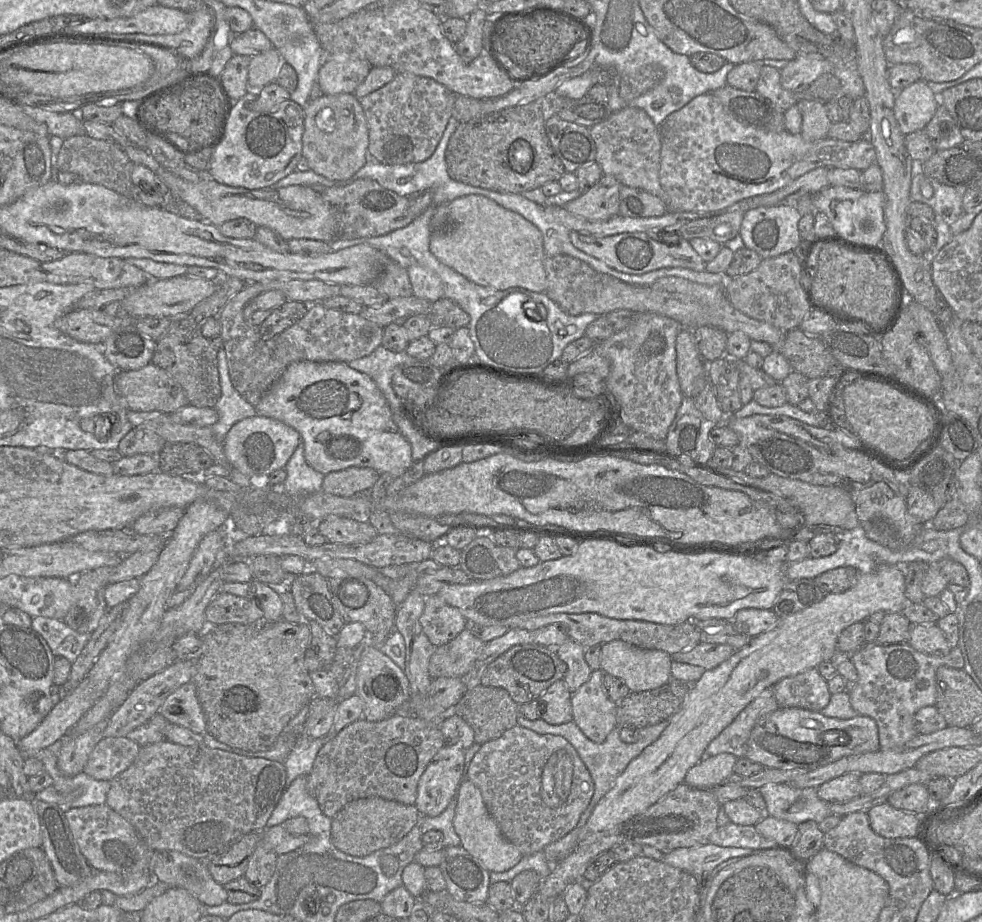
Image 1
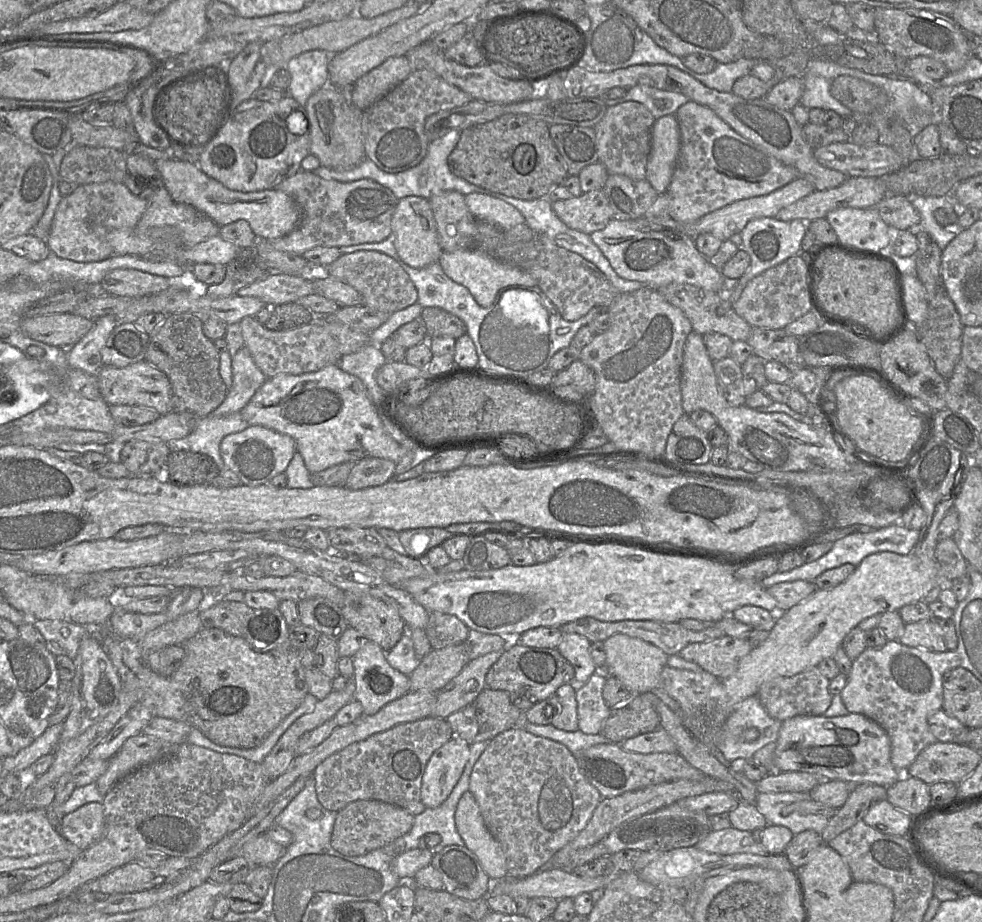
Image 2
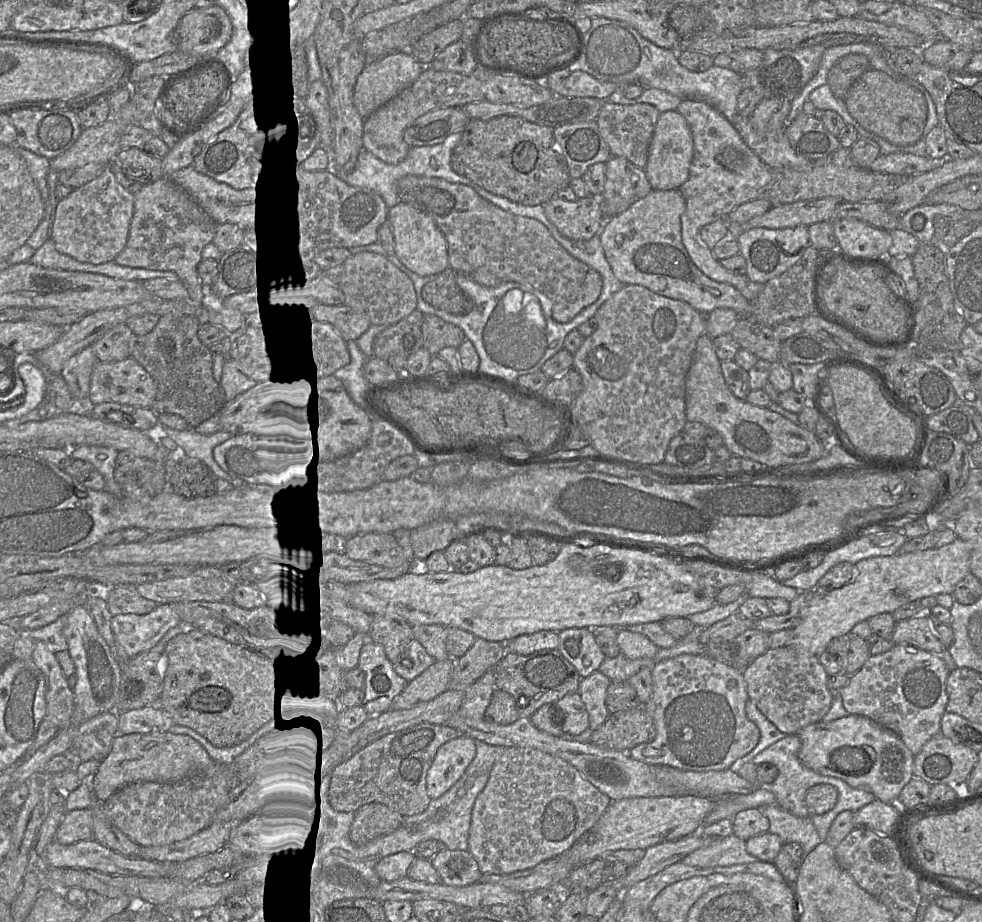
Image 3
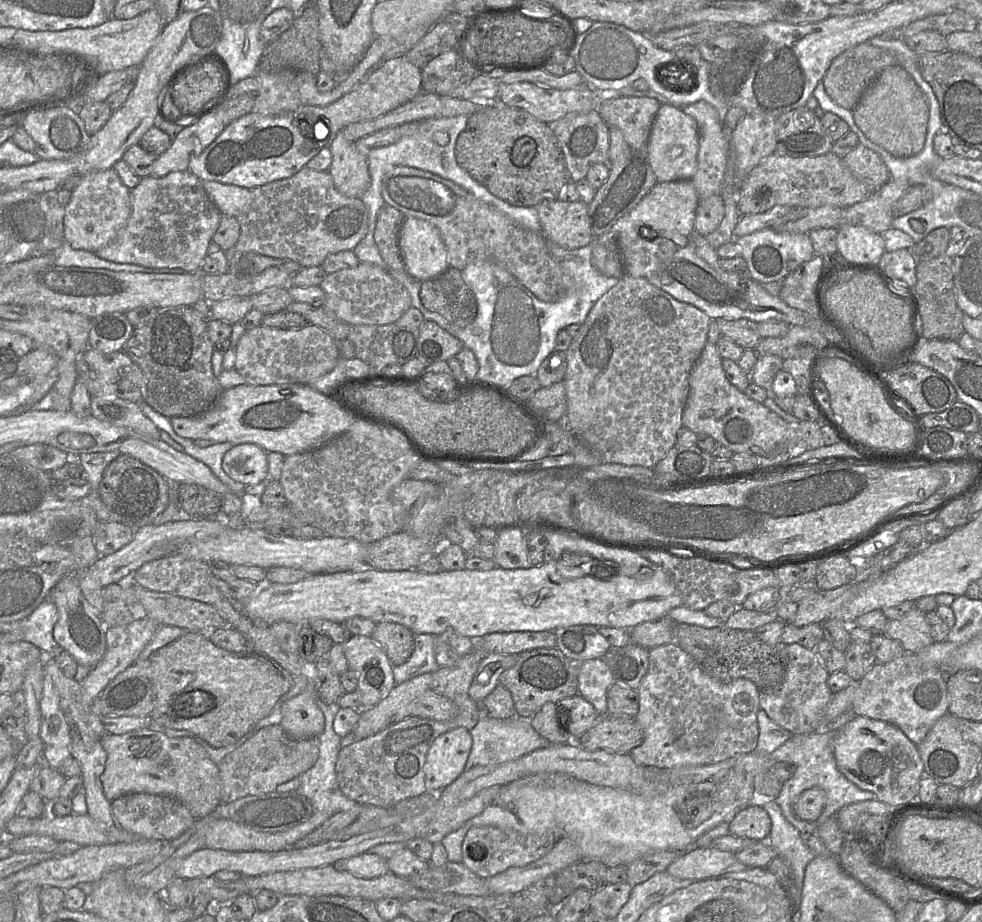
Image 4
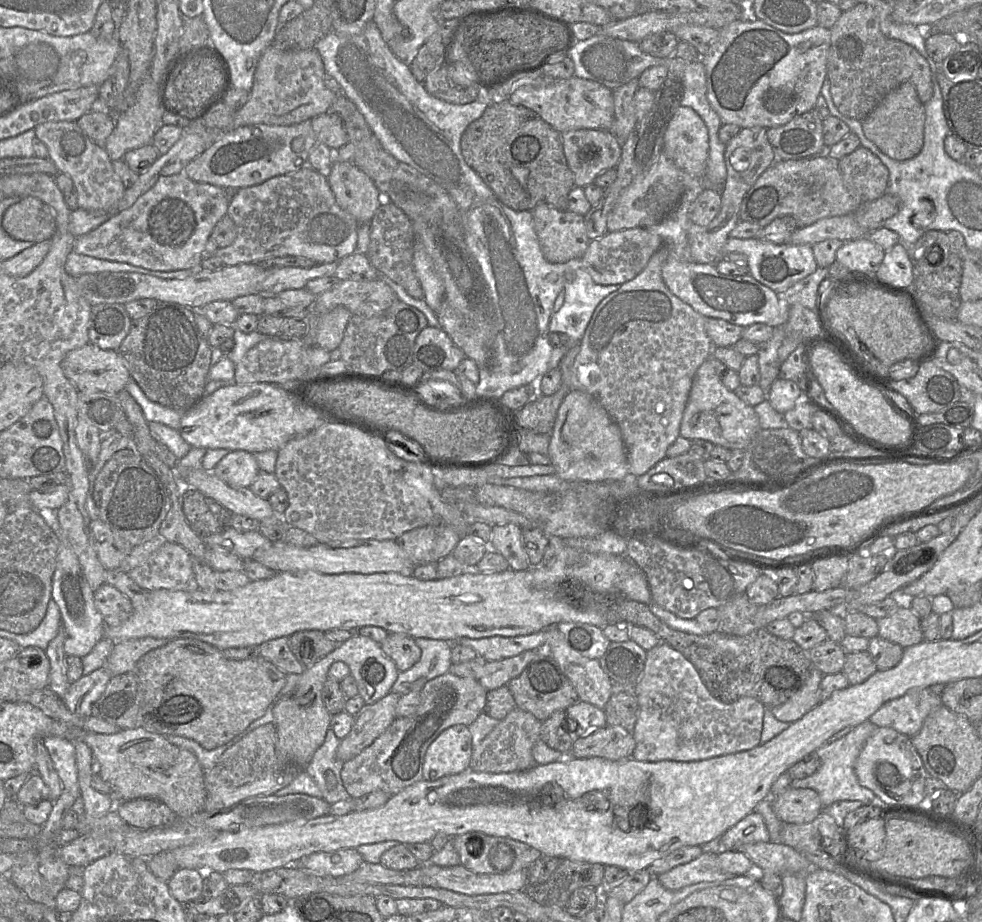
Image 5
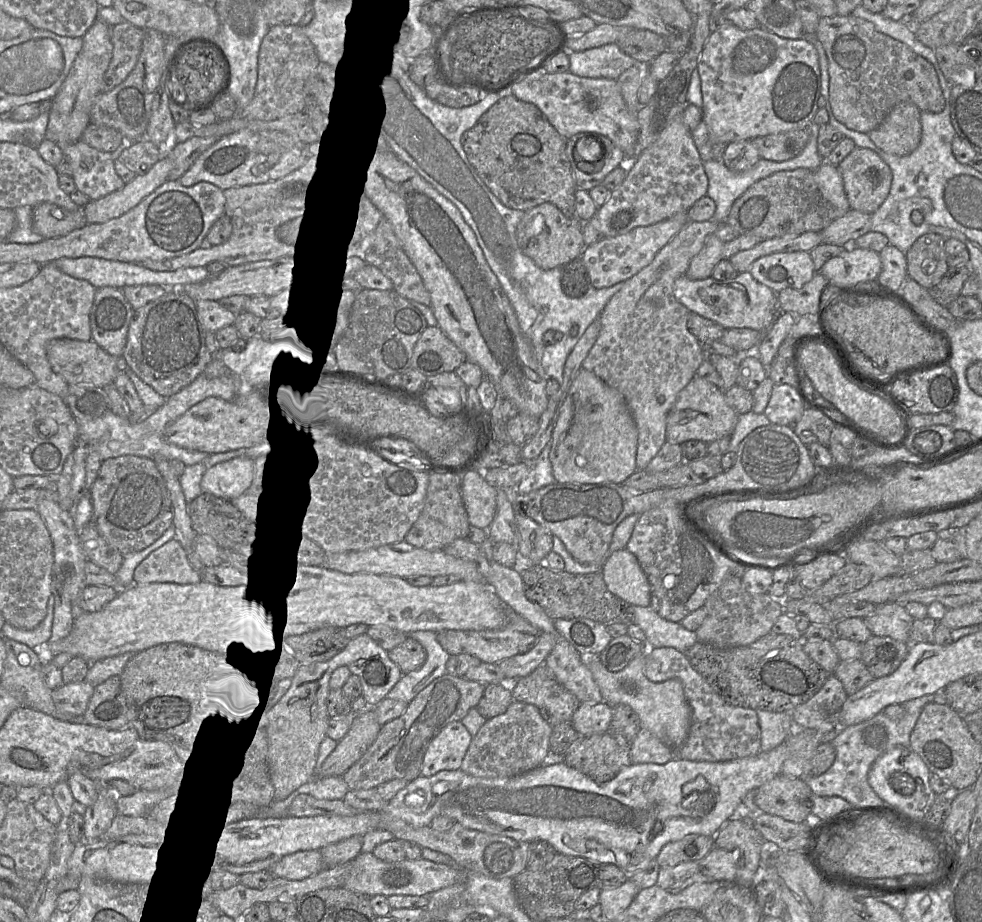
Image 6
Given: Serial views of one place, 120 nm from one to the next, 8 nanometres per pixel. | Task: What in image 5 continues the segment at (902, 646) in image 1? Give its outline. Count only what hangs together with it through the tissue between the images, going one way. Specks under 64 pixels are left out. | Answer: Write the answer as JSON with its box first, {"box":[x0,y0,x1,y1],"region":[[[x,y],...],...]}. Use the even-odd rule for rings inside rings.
{"box":[868,688,941,737],"region":[[[914,688],[884,703],[868,721],[877,727],[892,728],[913,737],[920,731],[930,712],[940,705],[941,697],[931,692],[930,688]]]}

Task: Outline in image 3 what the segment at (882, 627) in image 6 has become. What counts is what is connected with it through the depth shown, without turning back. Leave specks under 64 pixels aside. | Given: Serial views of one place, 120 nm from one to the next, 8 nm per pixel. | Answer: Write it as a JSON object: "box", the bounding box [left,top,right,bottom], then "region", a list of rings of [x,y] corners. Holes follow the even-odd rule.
{"box":[892,613,946,655],"region":[[[927,613],[896,622],[892,641],[895,644],[911,645],[938,655],[946,650],[934,632]]]}

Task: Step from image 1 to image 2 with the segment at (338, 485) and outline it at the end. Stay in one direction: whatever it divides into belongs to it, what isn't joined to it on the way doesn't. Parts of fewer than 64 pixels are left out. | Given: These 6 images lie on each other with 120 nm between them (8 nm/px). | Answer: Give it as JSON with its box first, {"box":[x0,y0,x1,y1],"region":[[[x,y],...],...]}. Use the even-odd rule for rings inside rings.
{"box":[345,457,395,490],"region":[[[368,457],[361,459],[351,470],[345,487],[359,490],[382,485],[394,478],[395,467],[395,462],[384,458]]]}

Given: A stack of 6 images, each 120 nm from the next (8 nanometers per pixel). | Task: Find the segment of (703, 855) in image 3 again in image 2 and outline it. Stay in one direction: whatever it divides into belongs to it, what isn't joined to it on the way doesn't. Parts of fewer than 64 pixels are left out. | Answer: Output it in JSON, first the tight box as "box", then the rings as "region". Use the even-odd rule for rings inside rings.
{"box":[694,827,768,855],"region":[[[733,827],[710,831],[694,846],[705,852],[719,855],[739,853],[768,855],[767,850],[754,840],[750,831],[738,830]]]}

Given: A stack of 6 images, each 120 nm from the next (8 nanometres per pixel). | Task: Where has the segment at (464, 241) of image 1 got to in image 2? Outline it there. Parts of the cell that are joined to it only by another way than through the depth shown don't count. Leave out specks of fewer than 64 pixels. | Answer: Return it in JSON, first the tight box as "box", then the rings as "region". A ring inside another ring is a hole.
{"box":[438,193,537,307],"region":[[[470,193],[464,196],[468,209],[480,221],[502,229],[525,223],[523,215],[501,199],[481,193]],[[480,250],[443,251],[438,263],[444,273],[456,283],[466,287],[482,307],[490,307],[501,289],[537,285],[537,281],[529,273],[516,266],[497,260]]]}

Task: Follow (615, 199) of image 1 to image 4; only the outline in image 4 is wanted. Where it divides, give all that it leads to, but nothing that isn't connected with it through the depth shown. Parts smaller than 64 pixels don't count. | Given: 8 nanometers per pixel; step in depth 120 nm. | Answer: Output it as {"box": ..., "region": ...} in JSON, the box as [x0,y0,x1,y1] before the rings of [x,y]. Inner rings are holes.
{"box":[537,200,593,249],"region":[[[546,200],[537,206],[542,234],[565,249],[578,249],[593,241],[588,204]]]}

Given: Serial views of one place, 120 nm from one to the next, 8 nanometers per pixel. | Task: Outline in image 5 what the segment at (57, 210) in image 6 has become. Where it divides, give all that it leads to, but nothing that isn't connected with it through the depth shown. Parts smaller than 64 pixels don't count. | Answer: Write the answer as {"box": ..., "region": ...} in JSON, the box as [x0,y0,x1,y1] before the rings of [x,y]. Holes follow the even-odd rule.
{"box":[2,196,56,243],"region":[[[26,196],[5,211],[2,227],[15,240],[38,243],[52,239],[56,216],[42,200]]]}

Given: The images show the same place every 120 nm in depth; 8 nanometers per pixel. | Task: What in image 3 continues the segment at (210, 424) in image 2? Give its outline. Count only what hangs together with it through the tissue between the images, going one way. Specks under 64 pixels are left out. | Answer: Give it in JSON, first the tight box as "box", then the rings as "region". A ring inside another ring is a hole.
{"box":[158,421,235,485],"region":[[[160,421],[158,424],[163,427],[168,437],[183,449],[187,457],[197,458],[202,461],[212,470],[217,478],[226,480],[233,485],[231,476],[215,461],[213,451],[217,445],[229,440],[235,435],[223,430],[219,430],[211,435],[202,435],[192,427],[179,431],[164,426]]]}

